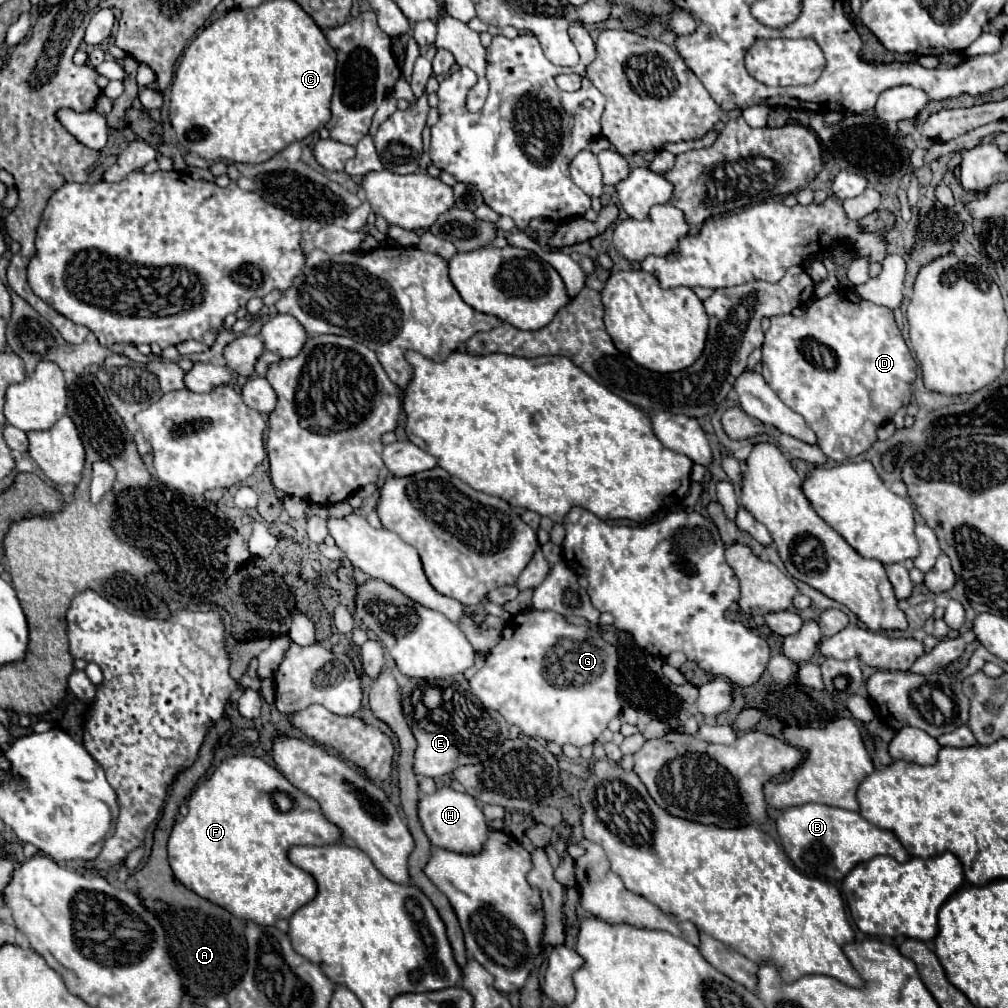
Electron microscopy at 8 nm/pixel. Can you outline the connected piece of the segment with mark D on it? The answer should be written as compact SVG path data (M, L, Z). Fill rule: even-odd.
M847 289L847 291L839 291L839 293L833 293L833 295L827 295L827 297L823 297L823 299L815 299L815 301L811 303L811 307L809 307L801 317L793 317L793 315L771 317L771 327L769 327L769 331L765 333L765 341L763 341L763 365L761 365L763 369L761 369L761 375L763 375L763 379L767 381L767 385L777 393L777 397L779 397L789 409L793 409L795 413L803 415L803 419L807 421L807 425L817 433L817 447L819 447L827 457L831 457L831 459L835 459L835 461L845 461L845 459L853 459L853 457L861 455L863 451L867 451L867 449L877 441L877 429L879 429L883 423L891 421L893 415L895 415L895 411L897 411L899 407L903 407L903 405L909 403L909 399L911 399L911 385L913 385L913 381L915 381L915 377L917 377L917 363L913 363L913 361L915 361L915 359L913 359L909 347L905 345L905 341L903 341L903 337L901 337L901 331L897 329L897 323L895 323L895 319L893 319L893 311L891 311L889 307L883 307L883 305L875 305L875 303L871 303L871 301L865 301L865 299L861 299L859 295L855 295L851 289ZM811 341L827 347L827 349L825 349L825 355L821 355L821 361L819 361L819 359L815 361L813 357L809 359L809 357L805 355L805 345L811 343Z

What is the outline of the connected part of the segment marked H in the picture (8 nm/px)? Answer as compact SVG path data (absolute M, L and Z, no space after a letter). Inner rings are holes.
M441 787L431 795L421 795L419 799L419 819L421 825L429 837L429 841L435 847L465 853L465 855L477 855L483 851L487 843L487 819L483 811L477 807L475 799L467 793L459 793L451 787Z

